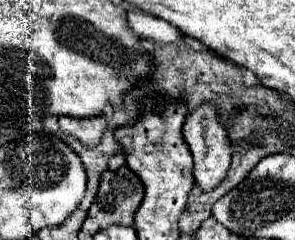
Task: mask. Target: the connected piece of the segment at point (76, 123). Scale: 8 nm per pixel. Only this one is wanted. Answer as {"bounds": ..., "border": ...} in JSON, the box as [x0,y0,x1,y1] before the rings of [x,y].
{"bounds":[60,114,106,146],"border":[[[104,114],[94,116],[94,118],[70,118],[70,116],[60,116],[60,130],[66,134],[78,138],[84,146],[96,146],[98,140],[102,138],[106,130],[106,118]]]}

